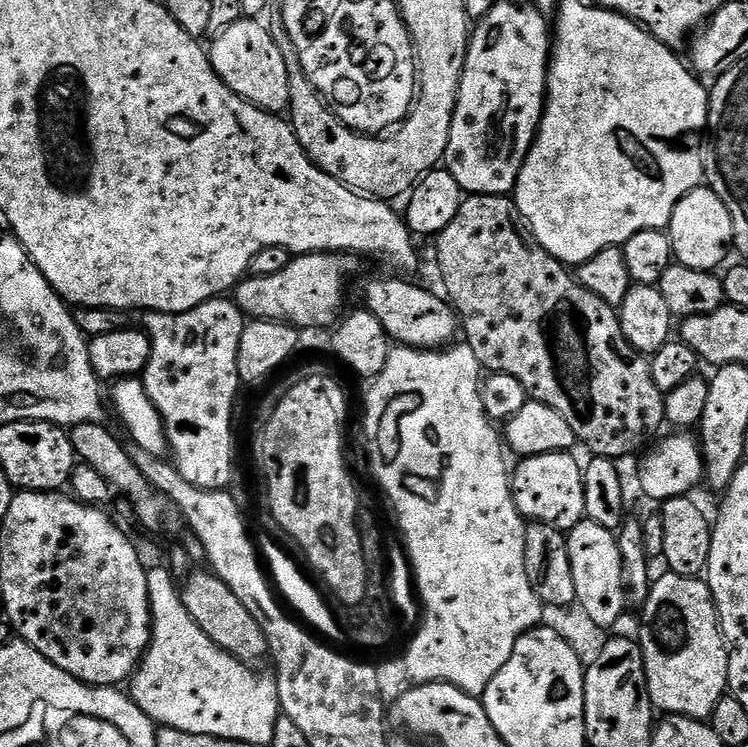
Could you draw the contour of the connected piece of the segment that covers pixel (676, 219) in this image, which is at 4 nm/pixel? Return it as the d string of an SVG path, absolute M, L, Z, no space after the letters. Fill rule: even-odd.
M707 186L694 189L690 194L686 194L686 198L682 198L682 202L678 202L666 231L672 238L673 257L694 270L710 272L719 269L724 255L730 252L732 242L730 210L726 210L722 198L718 198L718 194L714 194Z

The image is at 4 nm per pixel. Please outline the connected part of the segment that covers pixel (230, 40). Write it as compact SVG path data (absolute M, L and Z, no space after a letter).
M241 18L238 22L234 22L234 26L230 26L222 35L211 41L210 59L212 68L224 79L229 90L239 94L243 100L257 104L265 112L284 114L288 112L288 103L290 102L290 78L286 70L285 49L279 48L276 45L275 38L262 25L256 23L260 22L252 18Z

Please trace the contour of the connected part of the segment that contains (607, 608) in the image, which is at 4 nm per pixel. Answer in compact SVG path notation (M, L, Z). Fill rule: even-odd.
M582 519L573 528L567 529L568 549L570 550L570 570L574 570L574 590L576 591L576 604L604 629L611 629L611 624L620 620L620 615L626 609L626 595L623 584L622 554L619 552L617 533L606 526L598 526L598 522Z

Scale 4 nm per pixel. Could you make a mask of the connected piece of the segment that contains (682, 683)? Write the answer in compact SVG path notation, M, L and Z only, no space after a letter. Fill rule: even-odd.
M665 571L664 576L658 575L651 581L648 600L642 607L644 617L640 620L640 636L638 643L644 655L644 665L646 666L646 682L648 683L648 693L652 699L653 709L659 710L668 716L687 716L698 721L707 721L712 715L714 706L718 706L720 699L728 692L728 648L724 644L724 636L720 632L720 623L716 617L716 604L712 601L712 592L703 579L694 576L679 576L676 572Z

